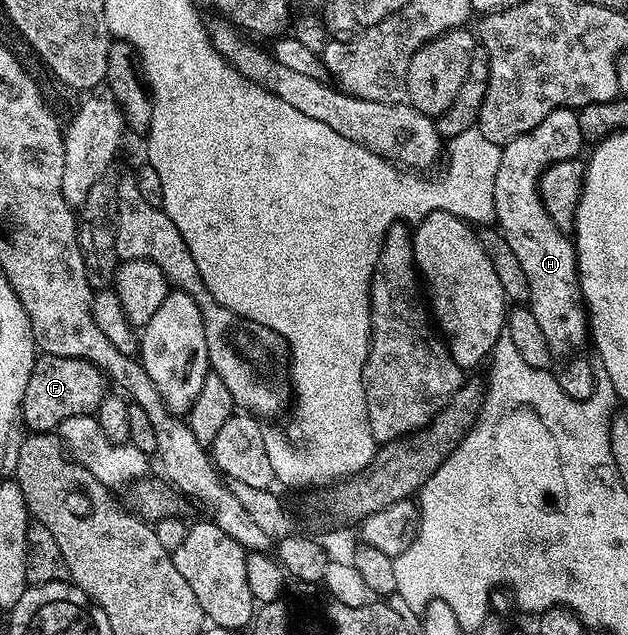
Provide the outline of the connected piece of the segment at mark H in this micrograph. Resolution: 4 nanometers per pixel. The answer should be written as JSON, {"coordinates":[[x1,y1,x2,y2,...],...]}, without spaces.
{"coordinates":[[558,107,529,133,502,144,501,165,497,165,497,181,493,185,495,223,529,281,529,306,533,317,537,317,537,325,541,325,541,333,545,333,555,379,573,399,588,399,597,391,597,375,591,372,591,363,583,352,583,346,589,343,587,309,579,294,574,244,545,213,539,192,543,170,562,159,576,158,582,147,585,140,581,137,578,114,570,107]]}

